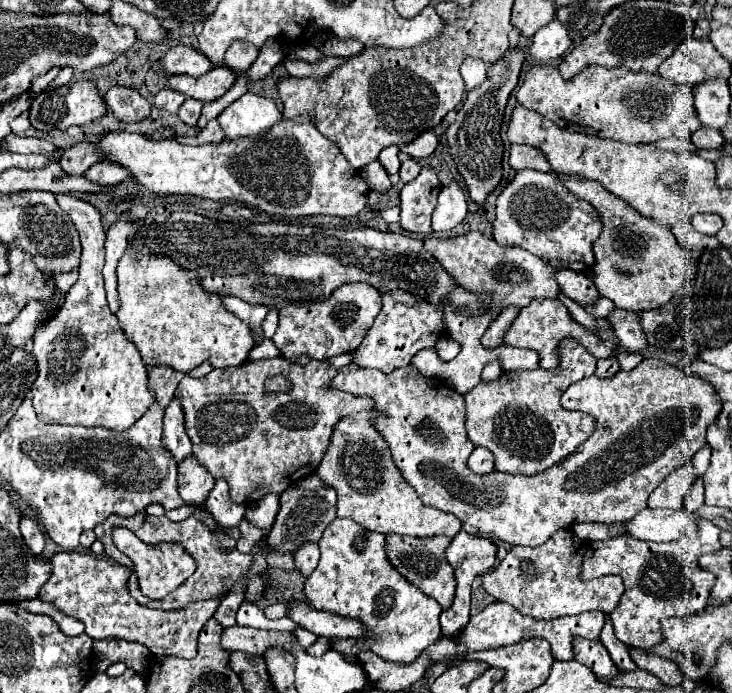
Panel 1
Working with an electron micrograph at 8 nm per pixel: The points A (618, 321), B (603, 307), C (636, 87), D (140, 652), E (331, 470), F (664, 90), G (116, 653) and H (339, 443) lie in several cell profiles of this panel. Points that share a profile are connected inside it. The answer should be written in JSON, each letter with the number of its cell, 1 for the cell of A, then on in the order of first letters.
{"A":1,"B":2,"C":3,"D":4,"E":5,"F":3,"G":4,"H":5}

